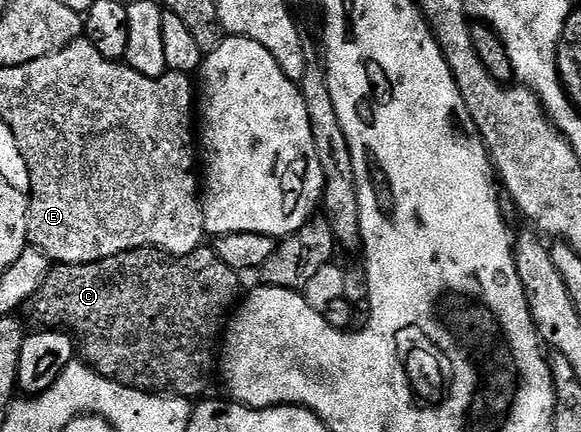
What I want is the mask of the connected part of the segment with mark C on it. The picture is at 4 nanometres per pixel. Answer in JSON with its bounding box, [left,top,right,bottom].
[26,248,241,400]

